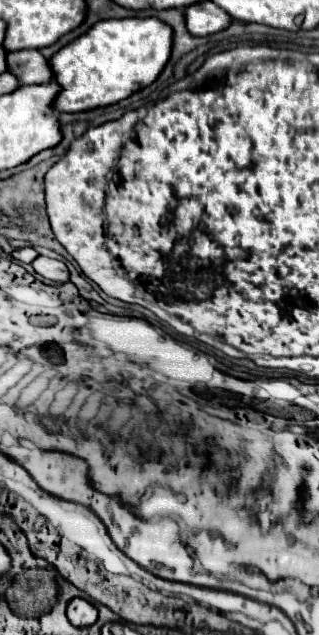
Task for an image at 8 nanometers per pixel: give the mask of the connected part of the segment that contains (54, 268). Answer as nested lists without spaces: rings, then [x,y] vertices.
[[[37,257],[31,265],[41,277],[45,277],[53,283],[67,283],[69,281],[69,271],[63,261],[49,259],[49,257]]]

